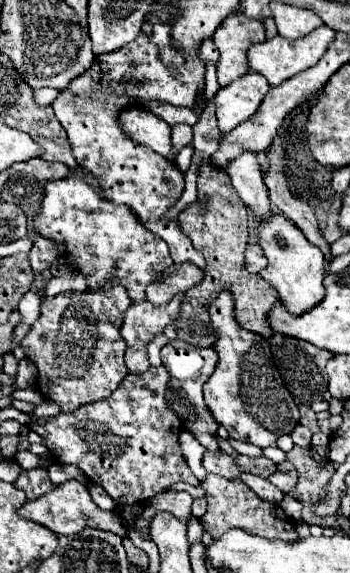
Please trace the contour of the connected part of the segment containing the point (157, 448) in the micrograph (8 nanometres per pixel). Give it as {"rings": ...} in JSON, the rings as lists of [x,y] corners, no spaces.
{"rings":[[[163,365],[145,373],[129,373],[109,399],[87,403],[73,413],[59,413],[47,425],[31,425],[45,439],[55,463],[79,467],[93,483],[101,485],[117,507],[145,503],[183,481],[193,487],[199,479],[191,473],[179,445],[181,421],[165,403],[169,373]]]}

